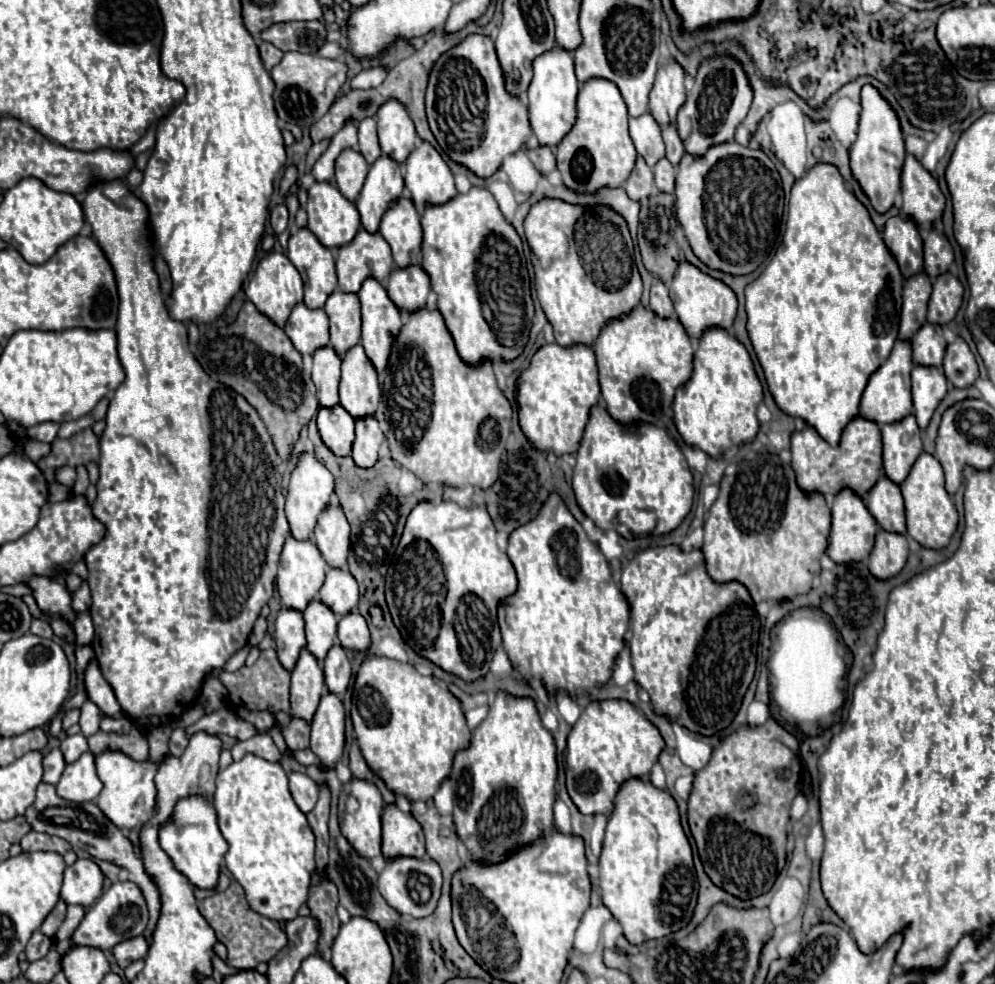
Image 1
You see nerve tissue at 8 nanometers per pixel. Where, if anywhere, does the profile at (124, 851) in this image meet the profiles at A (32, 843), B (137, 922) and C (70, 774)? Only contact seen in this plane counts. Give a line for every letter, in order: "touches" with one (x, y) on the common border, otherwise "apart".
A: touches (56, 835)
B: touches (145, 901)
C: touches (69, 800)

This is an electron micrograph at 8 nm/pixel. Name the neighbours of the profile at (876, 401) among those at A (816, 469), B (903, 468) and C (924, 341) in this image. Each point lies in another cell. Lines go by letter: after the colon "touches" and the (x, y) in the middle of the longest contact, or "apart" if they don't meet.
A: touches (869, 420)
B: touches (896, 421)
C: touches (911, 353)

